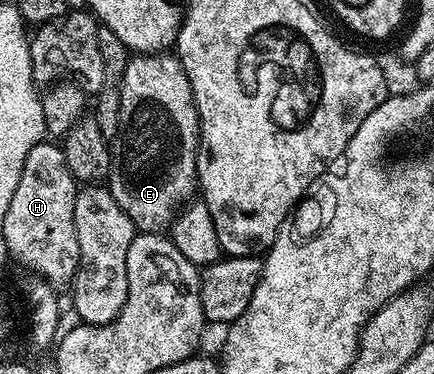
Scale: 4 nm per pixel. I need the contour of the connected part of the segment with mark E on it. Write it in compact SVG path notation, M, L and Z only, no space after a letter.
M136 54L131 57L124 71L124 77L120 83L120 121L115 136L110 140L112 153L112 167L108 170L106 186L112 191L114 202L122 206L122 210L130 218L132 225L141 233L163 233L176 219L178 213L193 199L198 188L196 178L196 149L200 138L200 115L196 113L196 103L192 97L192 87L186 78L186 70L180 65L180 61L172 54Z

